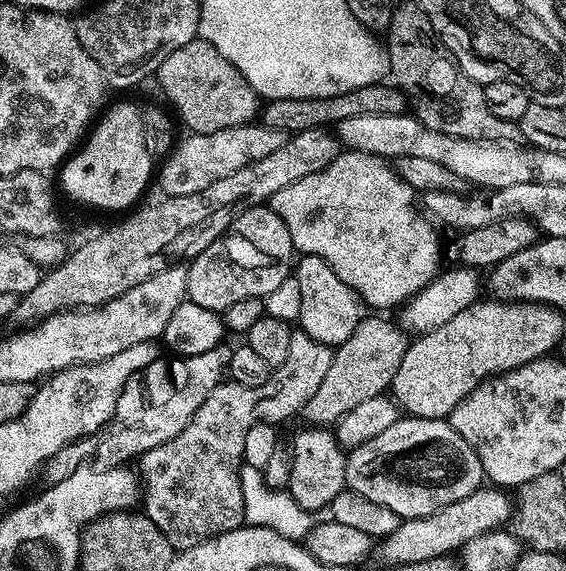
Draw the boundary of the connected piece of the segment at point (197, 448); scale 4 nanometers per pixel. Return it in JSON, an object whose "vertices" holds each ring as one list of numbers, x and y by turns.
{"vertices":[[294,329,287,360,270,373,266,382,244,386,232,380,222,381,179,435,141,455,144,515,163,532,174,551,231,532,246,521,239,468,247,432,262,416,278,420,300,412,323,384,333,351,334,347,315,340,306,330]]}

